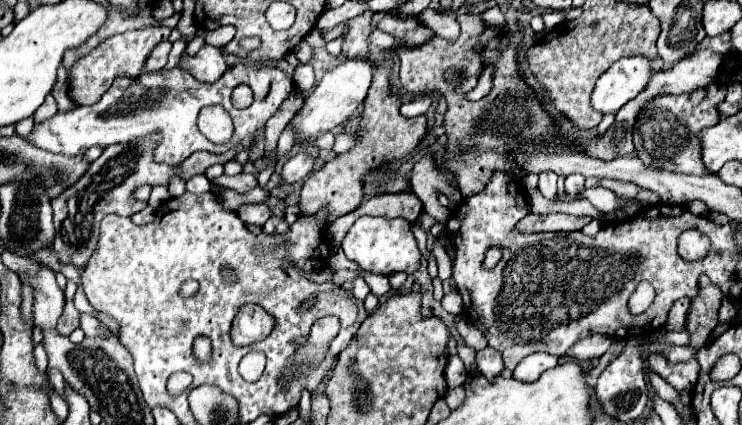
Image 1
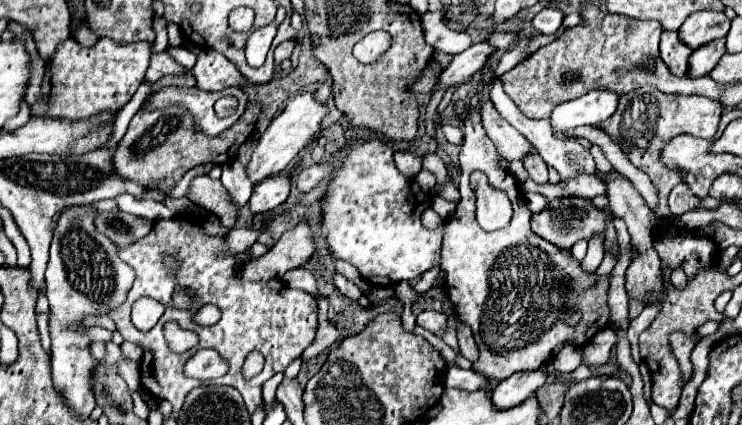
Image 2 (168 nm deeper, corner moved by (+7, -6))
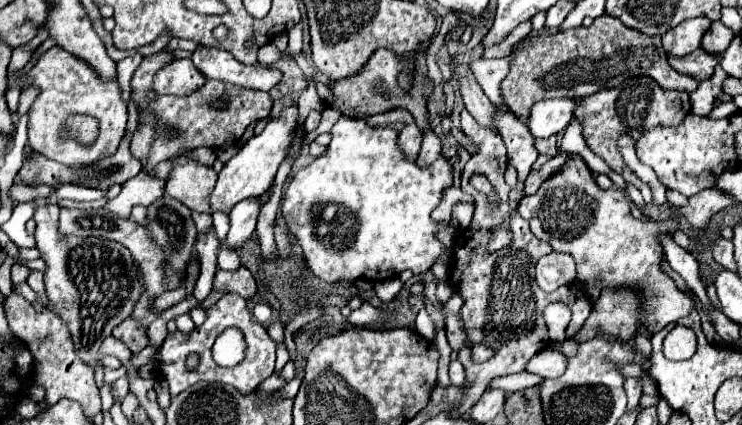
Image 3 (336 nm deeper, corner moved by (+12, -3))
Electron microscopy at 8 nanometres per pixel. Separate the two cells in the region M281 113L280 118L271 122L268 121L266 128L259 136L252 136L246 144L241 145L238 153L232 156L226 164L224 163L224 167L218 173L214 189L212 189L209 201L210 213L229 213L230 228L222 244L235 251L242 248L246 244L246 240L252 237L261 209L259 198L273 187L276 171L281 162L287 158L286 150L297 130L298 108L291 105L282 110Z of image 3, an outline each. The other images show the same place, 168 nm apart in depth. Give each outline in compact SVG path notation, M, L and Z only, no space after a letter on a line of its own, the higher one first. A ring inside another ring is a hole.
M296 106L286 107L281 111L280 118L268 121L266 128L260 135L252 136L246 144L241 145L232 158L224 163L224 167L218 173L218 179L212 189L212 195L209 201L210 213L215 212L229 213L236 204L243 200L259 199L262 194L266 194L268 189L273 187L276 171L281 162L287 158L287 148L289 148L292 136L297 130L298 108Z
M260 199L243 200L229 212L230 228L222 244L233 250L242 248L252 237L261 209Z

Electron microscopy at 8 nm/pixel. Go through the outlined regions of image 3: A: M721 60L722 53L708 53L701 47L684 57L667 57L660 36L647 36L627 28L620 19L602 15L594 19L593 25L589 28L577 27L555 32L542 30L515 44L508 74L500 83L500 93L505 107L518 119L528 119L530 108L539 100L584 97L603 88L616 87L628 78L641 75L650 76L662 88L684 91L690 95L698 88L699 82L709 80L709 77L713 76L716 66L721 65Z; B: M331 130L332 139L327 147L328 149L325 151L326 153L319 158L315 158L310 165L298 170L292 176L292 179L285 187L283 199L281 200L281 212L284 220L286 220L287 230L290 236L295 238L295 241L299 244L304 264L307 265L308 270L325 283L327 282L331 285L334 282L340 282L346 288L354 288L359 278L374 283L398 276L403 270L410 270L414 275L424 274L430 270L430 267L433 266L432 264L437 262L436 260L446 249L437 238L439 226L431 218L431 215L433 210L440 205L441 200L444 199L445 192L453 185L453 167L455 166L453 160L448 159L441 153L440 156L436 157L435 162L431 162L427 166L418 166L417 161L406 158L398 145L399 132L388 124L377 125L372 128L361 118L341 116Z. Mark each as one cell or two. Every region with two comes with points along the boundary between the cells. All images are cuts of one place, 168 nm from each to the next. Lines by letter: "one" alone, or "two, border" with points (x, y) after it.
A: two, border (669, 57), (667, 61), (676, 70), (693, 77), (698, 83)
B: one

